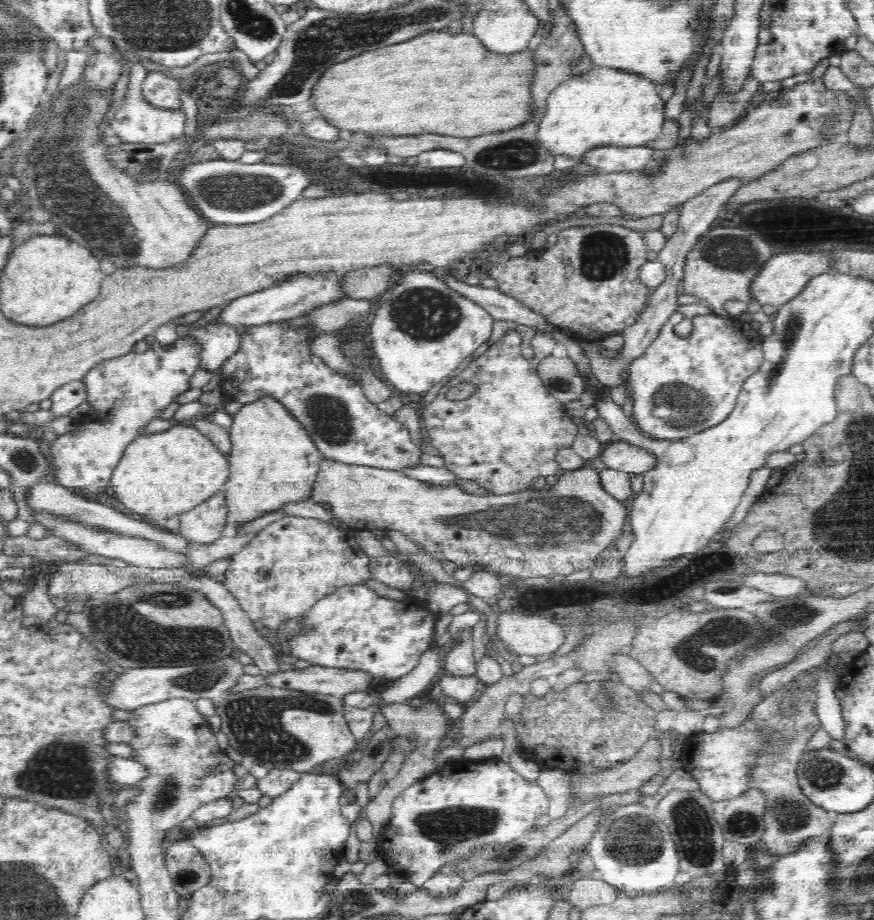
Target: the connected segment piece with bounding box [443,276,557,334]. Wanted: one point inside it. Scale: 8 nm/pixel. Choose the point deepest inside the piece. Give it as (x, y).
(501, 306)

